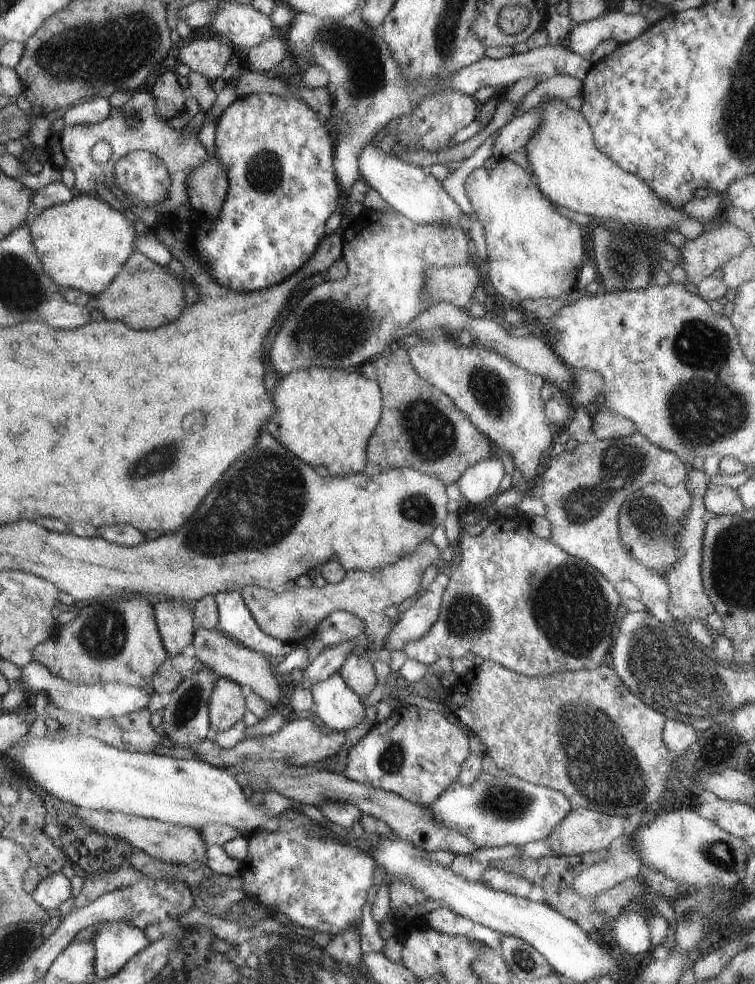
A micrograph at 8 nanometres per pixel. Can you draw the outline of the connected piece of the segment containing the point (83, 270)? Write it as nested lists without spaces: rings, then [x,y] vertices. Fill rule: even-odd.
[[[75,193],[71,200],[47,207],[35,215],[28,230],[33,250],[51,282],[93,297],[111,282],[133,252],[132,226],[121,212],[107,206],[96,194]]]

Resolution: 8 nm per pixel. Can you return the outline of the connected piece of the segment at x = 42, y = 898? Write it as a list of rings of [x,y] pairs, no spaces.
[[[60,871],[43,878],[30,892],[33,902],[46,912],[55,911],[70,894],[69,880]]]

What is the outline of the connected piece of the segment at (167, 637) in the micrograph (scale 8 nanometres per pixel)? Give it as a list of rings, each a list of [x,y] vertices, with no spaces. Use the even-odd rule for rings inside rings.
[[[161,599],[152,609],[165,652],[169,657],[179,654],[192,641],[191,614],[177,599]]]

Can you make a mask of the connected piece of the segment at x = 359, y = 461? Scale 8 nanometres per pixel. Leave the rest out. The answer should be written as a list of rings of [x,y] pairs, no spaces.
[[[303,367],[292,370],[277,380],[271,392],[274,413],[264,424],[265,432],[281,443],[291,454],[311,468],[324,466],[329,476],[342,477],[361,473],[366,461],[366,442],[379,422],[382,398],[378,384],[366,379],[359,368],[332,369]]]

